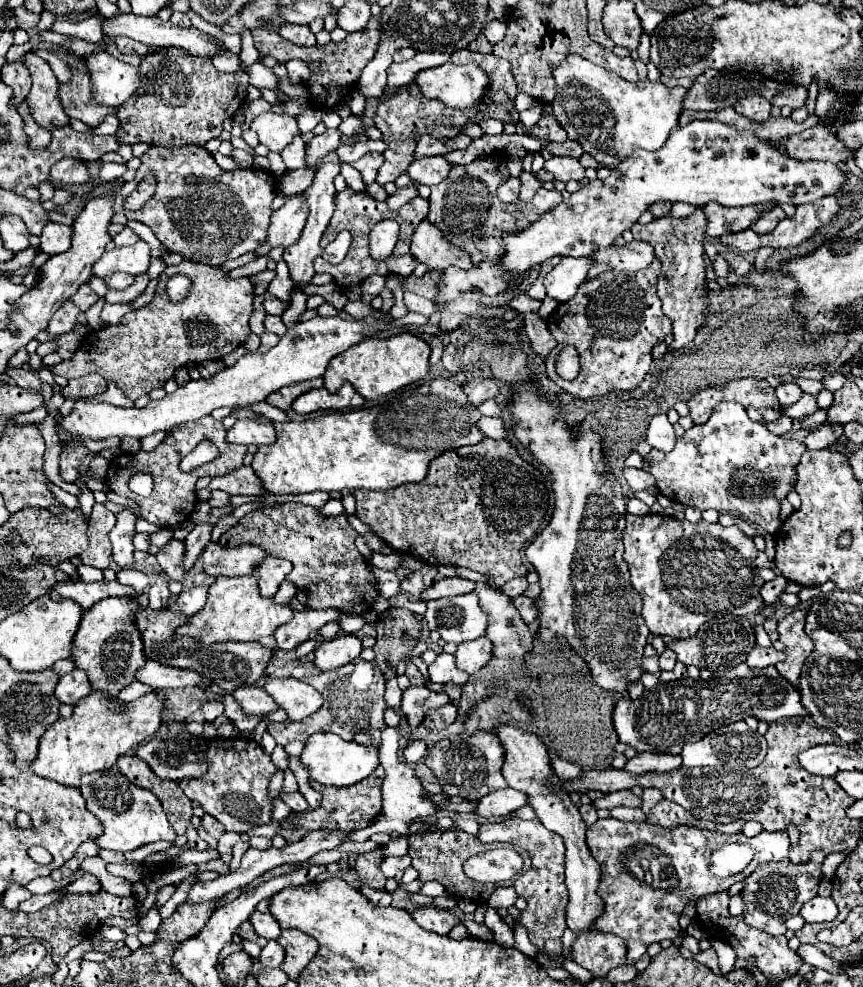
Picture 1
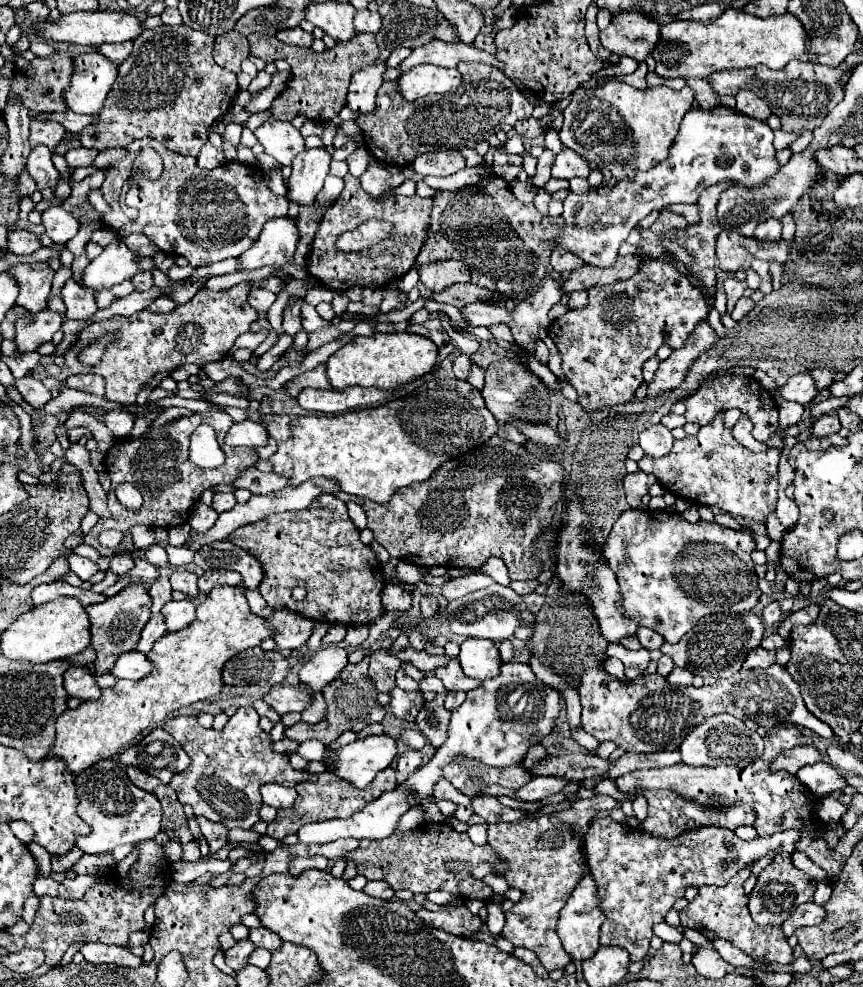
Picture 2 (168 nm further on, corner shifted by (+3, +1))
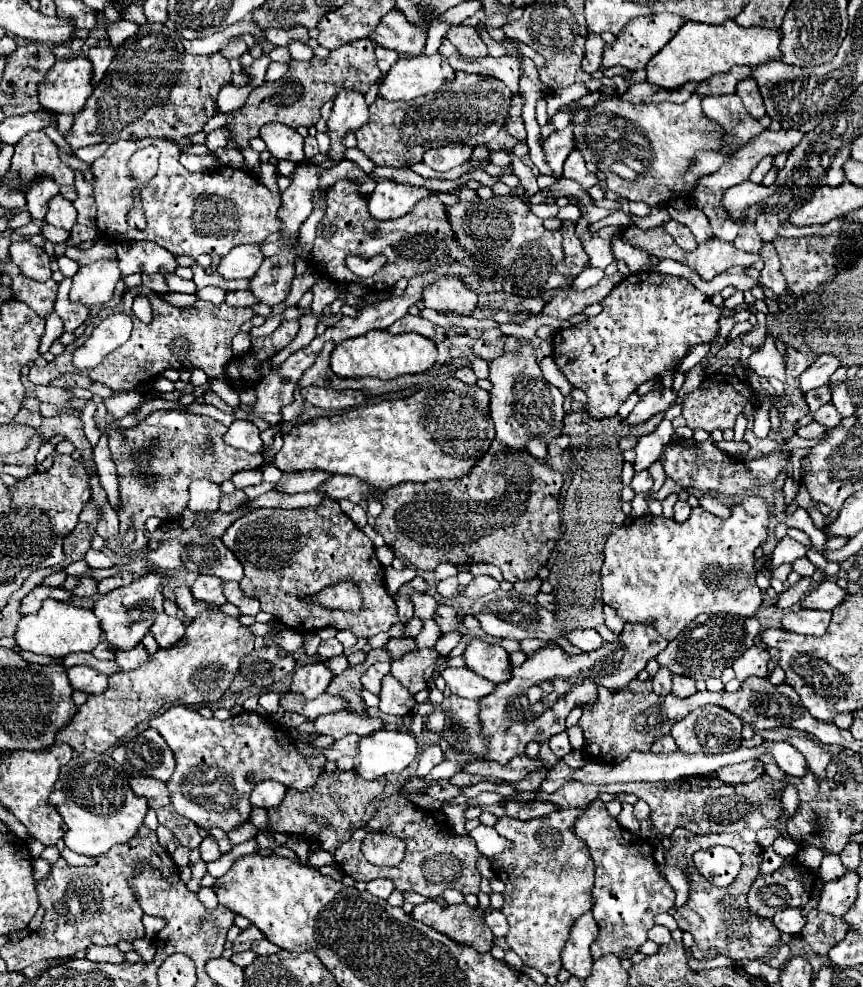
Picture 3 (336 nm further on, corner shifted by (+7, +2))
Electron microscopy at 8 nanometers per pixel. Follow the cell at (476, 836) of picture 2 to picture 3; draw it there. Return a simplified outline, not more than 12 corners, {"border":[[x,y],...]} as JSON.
{"border":[[477,826],[469,836],[487,858],[511,848],[507,838],[489,826]]}

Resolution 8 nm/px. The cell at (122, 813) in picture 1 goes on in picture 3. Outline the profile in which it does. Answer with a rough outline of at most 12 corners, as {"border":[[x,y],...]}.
{"border":[[81,752],[47,802],[65,846],[101,856],[149,810],[111,752]]}

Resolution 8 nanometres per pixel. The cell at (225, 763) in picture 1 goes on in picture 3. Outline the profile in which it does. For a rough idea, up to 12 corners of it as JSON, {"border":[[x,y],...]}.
{"border":[[255,712],[151,718],[177,814],[229,832],[257,782],[305,792],[325,770]]}

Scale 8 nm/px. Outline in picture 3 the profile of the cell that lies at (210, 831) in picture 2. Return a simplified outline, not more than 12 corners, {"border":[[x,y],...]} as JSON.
{"border":[[203,838],[199,846],[201,860],[213,862],[221,856],[217,840]]}

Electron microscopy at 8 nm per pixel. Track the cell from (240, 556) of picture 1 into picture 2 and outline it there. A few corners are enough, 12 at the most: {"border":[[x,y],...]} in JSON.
{"border":[[205,571],[199,591],[209,593],[215,585],[239,585],[235,571]]}

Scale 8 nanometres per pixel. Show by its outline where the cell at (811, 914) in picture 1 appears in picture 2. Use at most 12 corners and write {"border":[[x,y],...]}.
{"border":[[803,903],[783,923],[783,933],[819,925],[823,921],[823,905]]}

